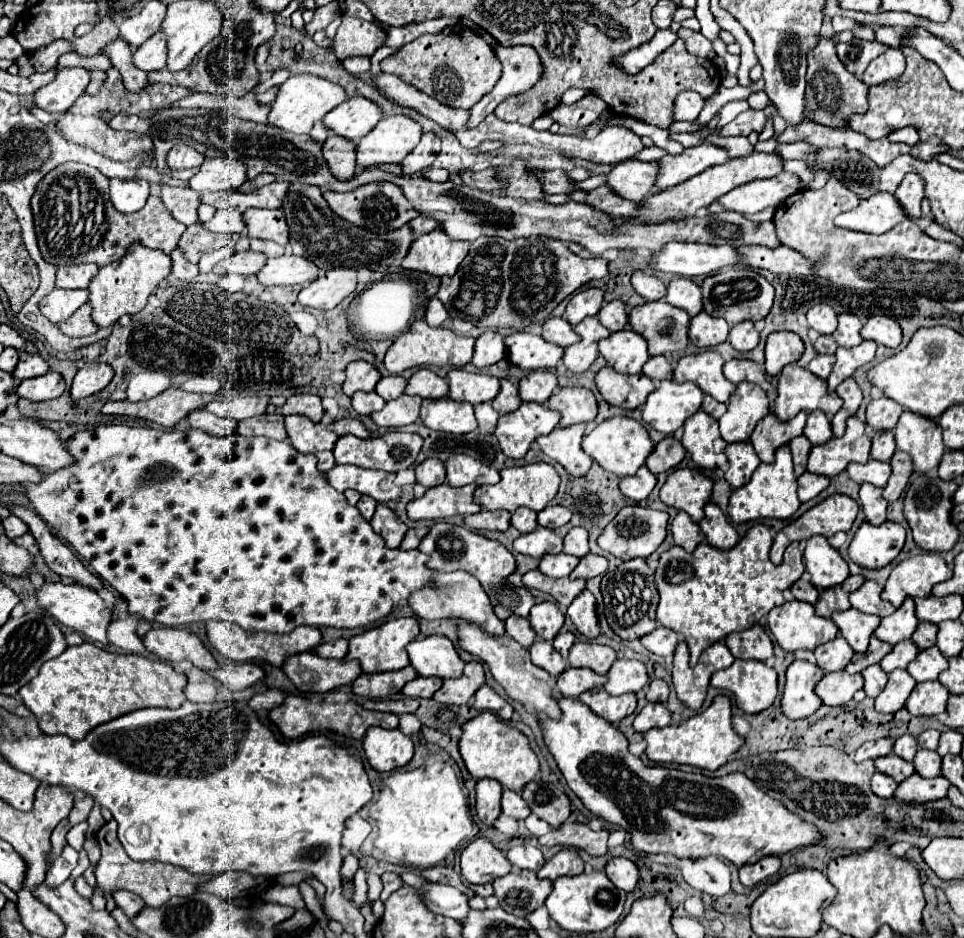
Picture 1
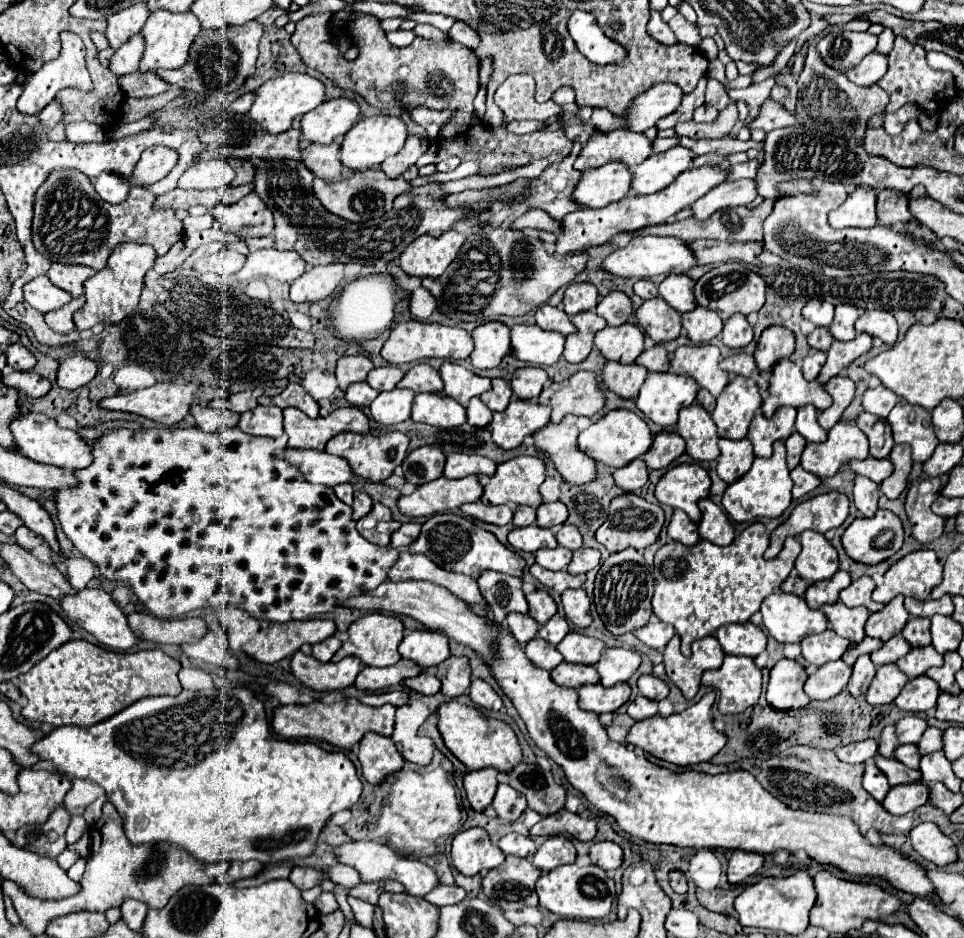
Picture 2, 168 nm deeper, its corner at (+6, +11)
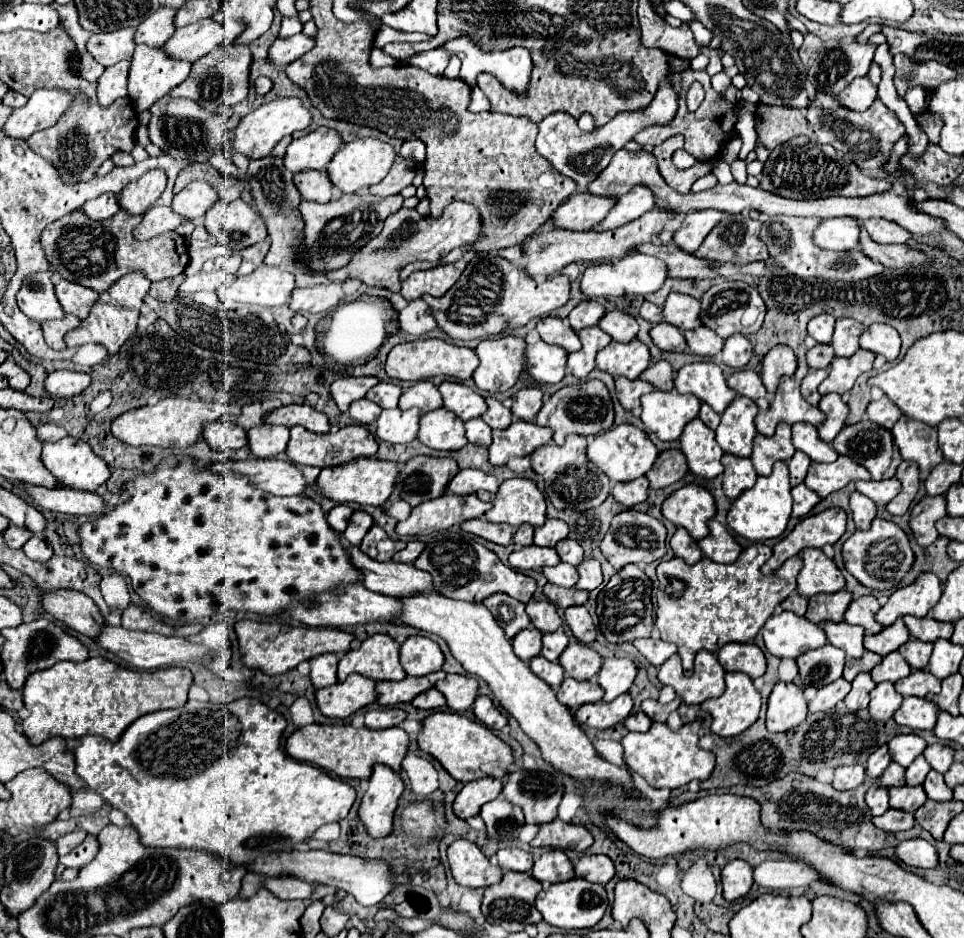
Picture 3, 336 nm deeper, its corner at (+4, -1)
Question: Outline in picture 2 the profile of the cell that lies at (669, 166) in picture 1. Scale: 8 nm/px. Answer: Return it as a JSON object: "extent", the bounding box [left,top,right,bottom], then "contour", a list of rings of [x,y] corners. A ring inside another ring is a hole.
{"extent":[631,146,693,194],"contour":[[[675,146],[663,154],[653,154],[637,168],[633,168],[631,194],[653,194],[673,182],[681,172],[693,164],[693,150]]]}

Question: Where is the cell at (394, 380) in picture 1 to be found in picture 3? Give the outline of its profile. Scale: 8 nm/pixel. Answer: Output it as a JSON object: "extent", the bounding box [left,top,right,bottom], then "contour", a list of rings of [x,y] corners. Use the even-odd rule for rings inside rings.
{"extent":[367,382,401,408],"contour":[[[379,382],[367,392],[367,400],[379,404],[381,408],[395,408],[401,396],[401,386],[391,382]]]}

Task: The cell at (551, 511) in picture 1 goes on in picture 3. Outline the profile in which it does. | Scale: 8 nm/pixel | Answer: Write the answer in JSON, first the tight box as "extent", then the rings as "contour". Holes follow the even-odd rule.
{"extent":[535,520,569,548],"contour":[[[547,520],[543,526],[535,528],[535,544],[537,546],[547,546],[547,548],[555,548],[555,544],[559,540],[565,540],[569,534],[569,528],[563,520]]]}

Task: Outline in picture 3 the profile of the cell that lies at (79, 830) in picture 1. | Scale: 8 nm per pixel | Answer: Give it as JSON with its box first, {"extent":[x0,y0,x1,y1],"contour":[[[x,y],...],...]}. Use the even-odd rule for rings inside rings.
{"extent":[55,830,87,856],"contour":[[[75,830],[75,832],[69,832],[69,834],[61,836],[61,838],[55,842],[57,852],[59,852],[61,856],[63,856],[63,854],[69,854],[75,846],[79,846],[79,844],[85,840],[85,836],[87,836],[87,832],[83,832],[83,830]]]}

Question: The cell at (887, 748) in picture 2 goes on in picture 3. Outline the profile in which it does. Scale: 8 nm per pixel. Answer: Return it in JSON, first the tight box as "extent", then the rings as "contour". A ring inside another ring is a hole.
{"extent":[865,746,891,778],"contour":[[[881,746],[877,752],[873,752],[867,760],[867,766],[865,766],[865,772],[867,772],[867,778],[879,778],[883,774],[883,770],[889,766],[891,762],[891,756],[887,752],[887,746]]]}

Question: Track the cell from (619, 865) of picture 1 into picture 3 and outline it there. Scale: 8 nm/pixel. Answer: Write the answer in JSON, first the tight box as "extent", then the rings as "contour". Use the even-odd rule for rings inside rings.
{"extent":[575,854,615,884],"contour":[[[583,854],[575,864],[575,876],[595,884],[607,884],[615,876],[615,866],[603,854],[597,854],[597,856]]]}

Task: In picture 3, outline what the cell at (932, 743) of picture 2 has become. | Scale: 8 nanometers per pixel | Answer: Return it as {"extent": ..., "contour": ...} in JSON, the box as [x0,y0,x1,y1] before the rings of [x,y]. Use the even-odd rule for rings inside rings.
{"extent":[905,756,931,786],"contour":[[[917,756],[917,760],[905,772],[905,784],[907,786],[919,786],[919,784],[923,784],[923,780],[925,780],[925,776],[927,776],[929,770],[931,768],[929,768],[927,760],[923,760],[923,756]]]}

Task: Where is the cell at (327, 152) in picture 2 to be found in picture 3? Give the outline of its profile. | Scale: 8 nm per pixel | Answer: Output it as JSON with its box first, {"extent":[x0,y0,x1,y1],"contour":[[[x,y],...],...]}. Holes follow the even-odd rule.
{"extent":[293,172,331,204],"contour":[[[299,172],[293,176],[293,182],[301,194],[301,200],[309,200],[309,202],[319,202],[325,204],[331,200],[331,182],[327,180],[327,172]]]}

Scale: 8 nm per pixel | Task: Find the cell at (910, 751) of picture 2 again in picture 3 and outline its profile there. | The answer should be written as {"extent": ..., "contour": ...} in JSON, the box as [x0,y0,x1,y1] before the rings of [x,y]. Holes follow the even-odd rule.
{"extent":[879,762,905,788],"contour":[[[891,762],[891,764],[887,766],[887,770],[883,772],[883,776],[879,776],[879,786],[881,786],[881,788],[903,786],[903,772],[905,772],[905,768],[901,768],[899,764]]]}

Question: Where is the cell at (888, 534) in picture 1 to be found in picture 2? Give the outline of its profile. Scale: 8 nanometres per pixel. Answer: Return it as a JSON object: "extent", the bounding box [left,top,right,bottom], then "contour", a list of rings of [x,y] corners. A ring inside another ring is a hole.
{"extent":[841,510,903,564],"contour":[[[877,510],[873,518],[855,518],[841,540],[849,558],[863,564],[879,564],[901,548],[903,526],[897,514]]]}

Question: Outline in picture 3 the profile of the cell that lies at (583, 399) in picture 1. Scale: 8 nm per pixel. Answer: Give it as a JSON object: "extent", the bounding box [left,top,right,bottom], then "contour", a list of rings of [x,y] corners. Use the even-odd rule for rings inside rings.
{"extent":[535,380,613,444],"contour":[[[587,380],[575,386],[565,386],[557,390],[539,410],[535,424],[547,426],[553,430],[555,444],[563,444],[569,434],[581,434],[581,436],[595,436],[613,426],[613,402],[609,396],[609,390],[601,380]]]}

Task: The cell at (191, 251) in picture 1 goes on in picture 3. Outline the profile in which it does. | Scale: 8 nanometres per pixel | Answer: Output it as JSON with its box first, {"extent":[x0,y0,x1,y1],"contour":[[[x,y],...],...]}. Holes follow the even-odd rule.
{"extent":[149,274,185,302],"contour":[[[179,274],[171,280],[159,280],[159,282],[153,282],[151,284],[151,290],[149,290],[149,296],[153,296],[155,300],[163,300],[163,302],[171,302],[175,296],[177,296],[177,288],[179,284],[185,280],[185,274]]]}

